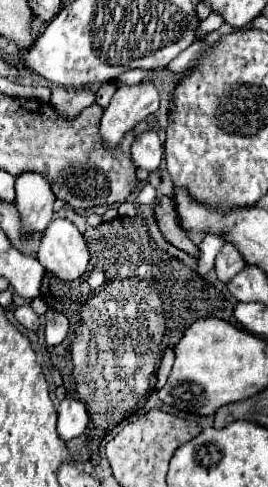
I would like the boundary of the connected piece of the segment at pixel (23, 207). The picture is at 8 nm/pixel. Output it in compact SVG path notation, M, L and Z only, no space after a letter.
M26 172L16 178L16 210L24 234L42 234L52 222L54 194L44 176Z

